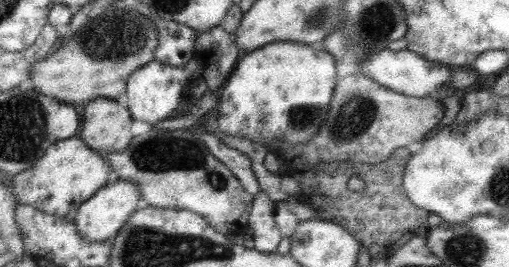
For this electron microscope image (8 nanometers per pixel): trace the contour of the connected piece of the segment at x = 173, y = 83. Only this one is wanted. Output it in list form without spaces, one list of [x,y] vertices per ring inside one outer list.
[[[195,57],[182,68],[173,67],[155,59],[147,65],[139,67],[139,70],[131,73],[129,80],[127,80],[125,92],[128,97],[127,109],[132,119],[155,125],[157,122],[171,117],[179,109],[179,103],[185,101],[189,85],[201,78],[202,73],[203,69]]]

